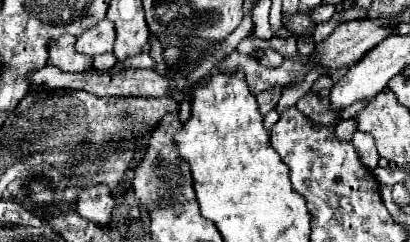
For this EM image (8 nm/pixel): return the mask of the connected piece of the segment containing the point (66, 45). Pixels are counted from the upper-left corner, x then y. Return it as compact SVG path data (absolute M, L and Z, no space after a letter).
M62 35L60 39L54 39L48 49L48 65L58 67L60 71L84 71L92 65L92 59L88 55L82 55L74 51L76 37L74 35Z

